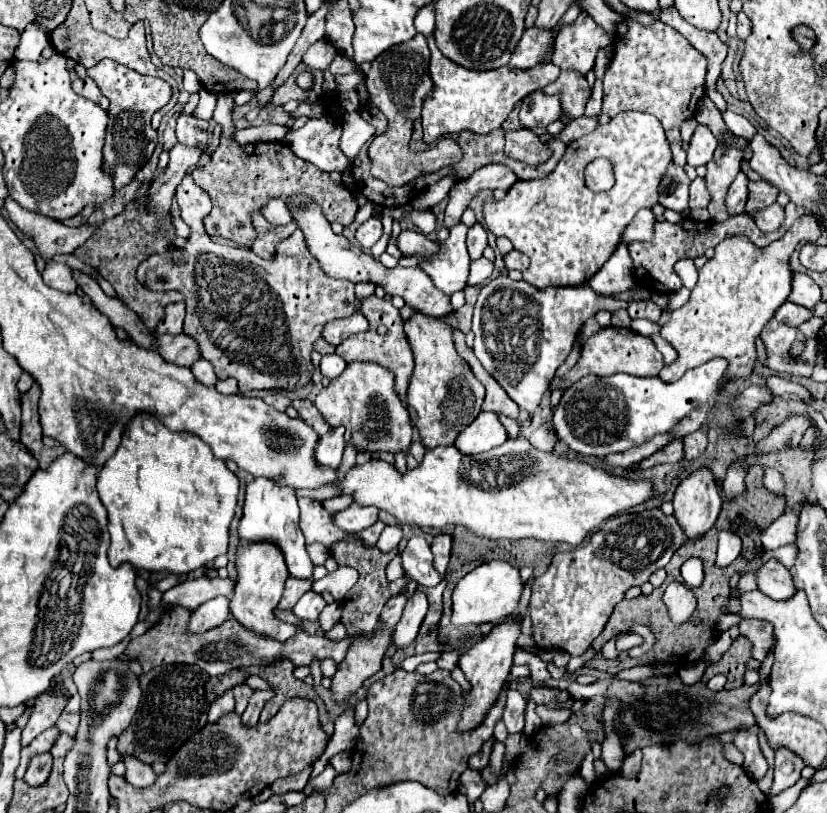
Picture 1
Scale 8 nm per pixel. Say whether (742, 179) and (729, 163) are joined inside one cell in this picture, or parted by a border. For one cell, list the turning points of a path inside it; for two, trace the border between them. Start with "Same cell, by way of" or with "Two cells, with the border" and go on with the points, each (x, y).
Two cells, with the border (731, 215), (731, 213), (728, 212), (726, 206), (726, 196), (728, 195), (728, 190), (730, 189), (732, 182), (736, 179), (736, 176), (741, 172)

